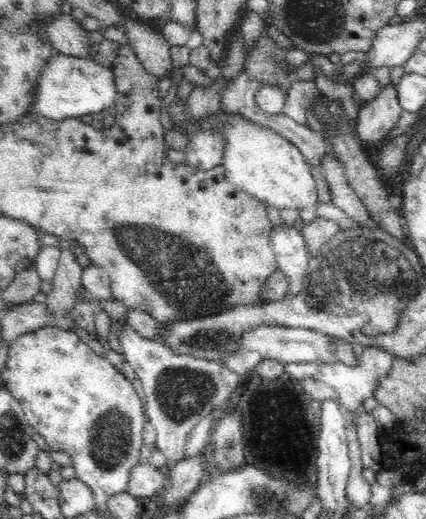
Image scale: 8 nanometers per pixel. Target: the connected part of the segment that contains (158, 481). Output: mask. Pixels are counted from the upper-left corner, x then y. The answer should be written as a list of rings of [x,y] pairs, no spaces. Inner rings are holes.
[[[138,463],[128,480],[128,492],[136,498],[154,498],[164,488],[170,486],[170,475],[150,463]]]

